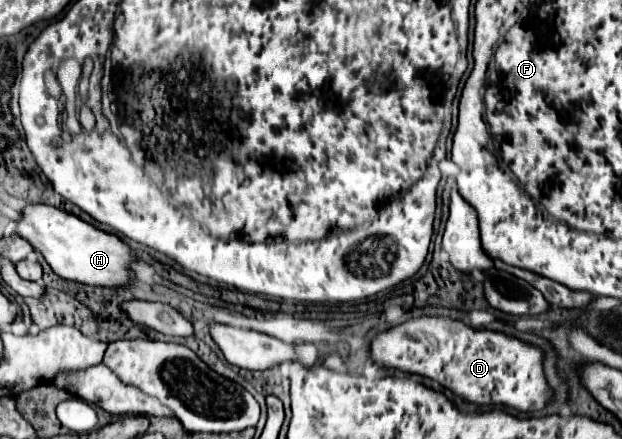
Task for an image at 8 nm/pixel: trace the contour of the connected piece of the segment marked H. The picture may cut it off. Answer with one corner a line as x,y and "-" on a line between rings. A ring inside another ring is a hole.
28,204
22,212
18,234
46,258
50,268
60,278
106,288
124,288
132,284
132,248
118,236
102,232
74,214
68,214
54,206

